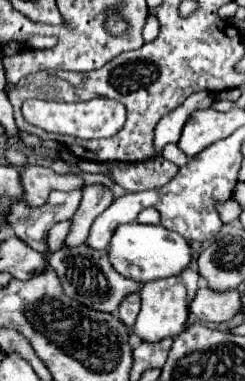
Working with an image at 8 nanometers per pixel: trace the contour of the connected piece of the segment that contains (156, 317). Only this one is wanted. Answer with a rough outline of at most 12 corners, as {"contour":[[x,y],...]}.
{"contour":[[198,272],[146,282],[132,332],[160,342],[184,332]]}

